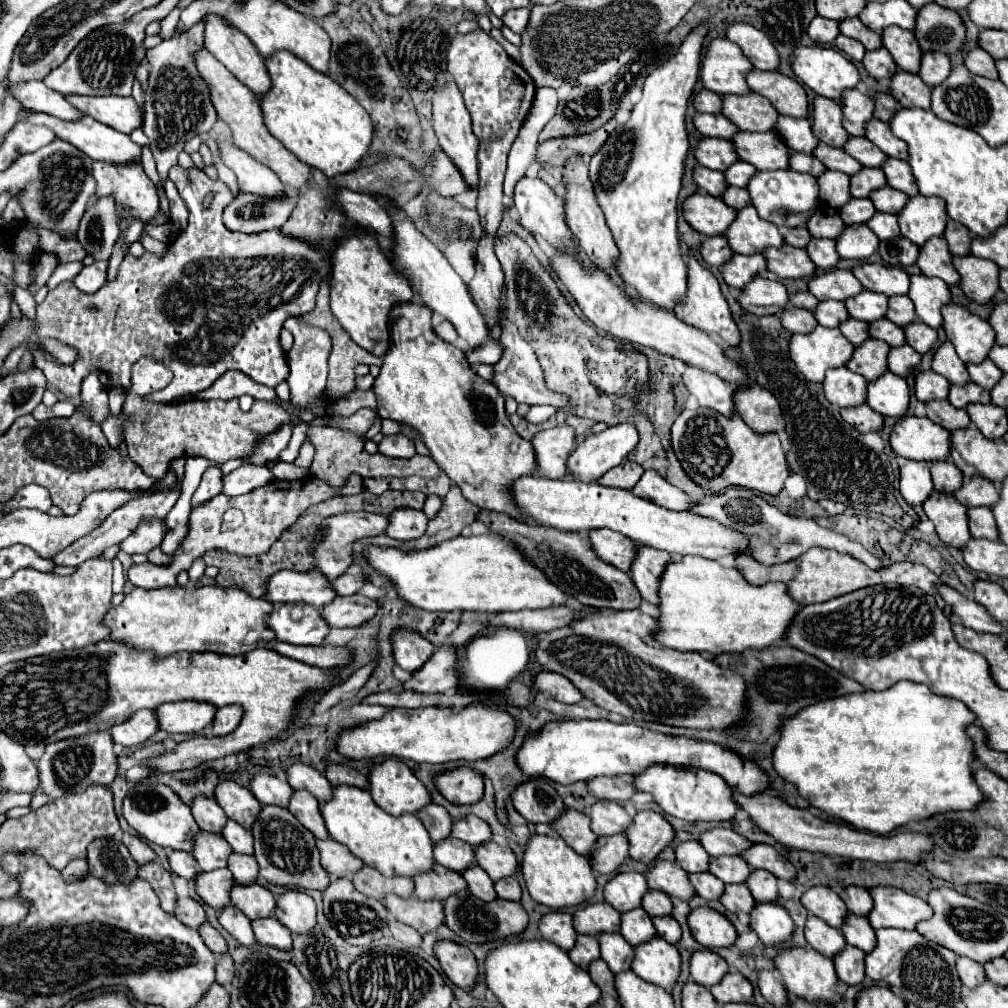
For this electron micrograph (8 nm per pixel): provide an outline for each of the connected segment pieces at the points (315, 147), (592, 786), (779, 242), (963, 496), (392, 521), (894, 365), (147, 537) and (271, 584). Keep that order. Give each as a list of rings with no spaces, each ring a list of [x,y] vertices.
[[[287,50],[265,58],[271,90],[259,96],[267,130],[283,142],[301,162],[319,168],[329,178],[351,172],[367,156],[373,124],[365,108],[327,74],[313,70],[307,62]]]
[[[627,774],[615,778],[591,778],[585,784],[595,800],[629,800],[637,792],[631,784],[631,776]]]
[[[753,206],[737,212],[737,220],[729,226],[725,236],[737,254],[761,254],[769,246],[785,246],[781,230],[775,224],[761,220]]]
[[[967,478],[965,484],[955,492],[955,498],[965,506],[965,508],[975,508],[975,506],[995,506],[999,502],[999,492],[993,482],[985,478]]]
[[[395,508],[387,518],[389,518],[389,526],[385,534],[397,540],[419,538],[427,528],[427,516],[423,510]]]
[[[899,346],[891,348],[889,352],[889,370],[901,378],[907,378],[907,374],[915,372],[921,364],[921,354],[911,350],[911,346]]]
[[[145,520],[129,538],[125,538],[121,542],[121,550],[127,554],[147,554],[151,548],[159,546],[163,540],[163,532],[165,532],[165,522],[163,520]]]
[[[275,572],[265,584],[267,602],[287,604],[287,602],[305,602],[315,608],[329,604],[335,598],[335,592],[329,586],[329,580],[319,572]]]

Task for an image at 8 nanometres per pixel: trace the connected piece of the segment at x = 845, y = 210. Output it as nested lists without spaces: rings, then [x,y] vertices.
[[[851,198],[849,204],[839,210],[839,216],[847,226],[851,226],[851,224],[867,224],[867,220],[871,220],[875,212],[877,210],[869,198]]]

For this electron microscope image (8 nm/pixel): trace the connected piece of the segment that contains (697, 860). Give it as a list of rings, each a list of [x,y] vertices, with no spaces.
[[[683,842],[675,848],[677,862],[687,872],[709,872],[709,854],[699,842]]]

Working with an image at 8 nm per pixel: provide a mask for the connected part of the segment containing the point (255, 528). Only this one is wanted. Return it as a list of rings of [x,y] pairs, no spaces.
[[[351,474],[341,488],[333,488],[329,482],[317,478],[317,476],[307,476],[301,480],[273,480],[261,488],[255,488],[247,494],[241,496],[215,496],[207,500],[205,504],[199,504],[191,510],[189,516],[189,532],[187,538],[179,544],[175,554],[171,556],[171,562],[167,566],[157,566],[151,562],[145,564],[133,564],[129,568],[129,580],[137,588],[165,588],[165,586],[175,586],[177,576],[183,570],[189,570],[191,564],[201,558],[207,550],[225,550],[229,554],[239,554],[239,556],[257,556],[263,554],[271,548],[271,544],[281,536],[283,530],[287,530],[299,514],[303,514],[309,506],[319,504],[335,494],[349,496],[349,494],[361,494],[365,492],[363,478]]]

